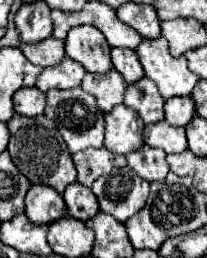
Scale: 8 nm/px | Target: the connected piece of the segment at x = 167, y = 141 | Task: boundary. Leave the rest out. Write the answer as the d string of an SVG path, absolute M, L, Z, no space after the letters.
M156 121L144 127L144 143L160 147L166 153L180 153L188 149L186 133L182 127L174 127L168 121Z

